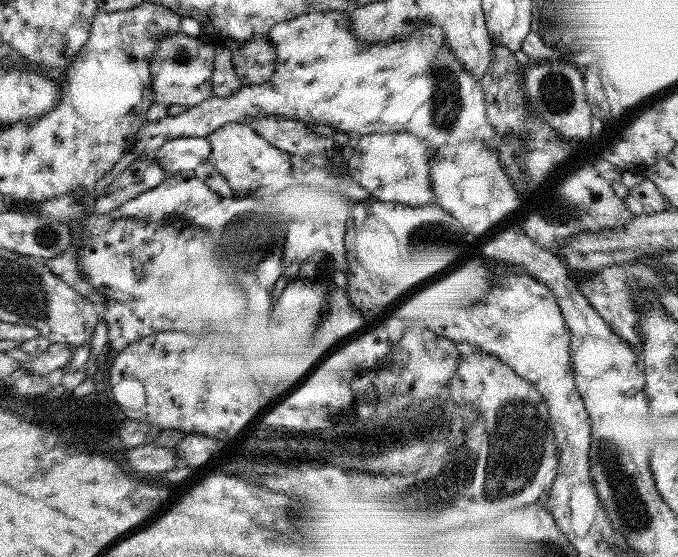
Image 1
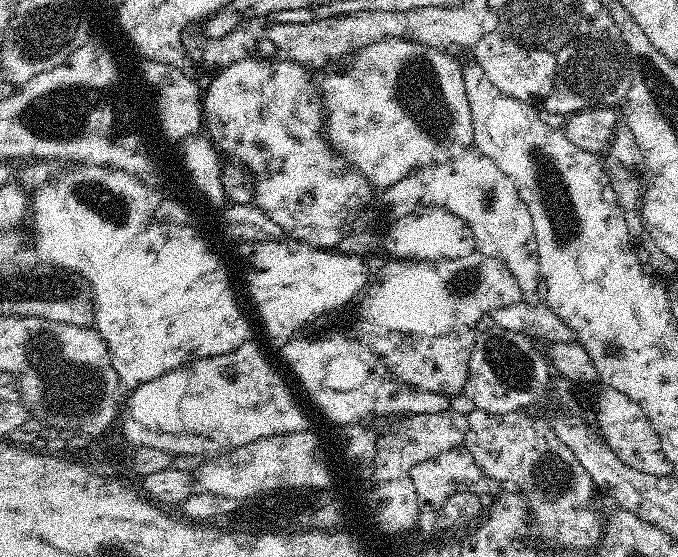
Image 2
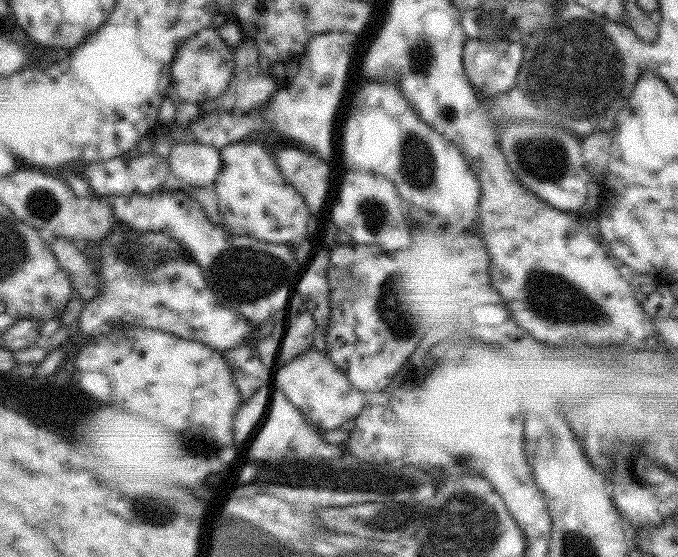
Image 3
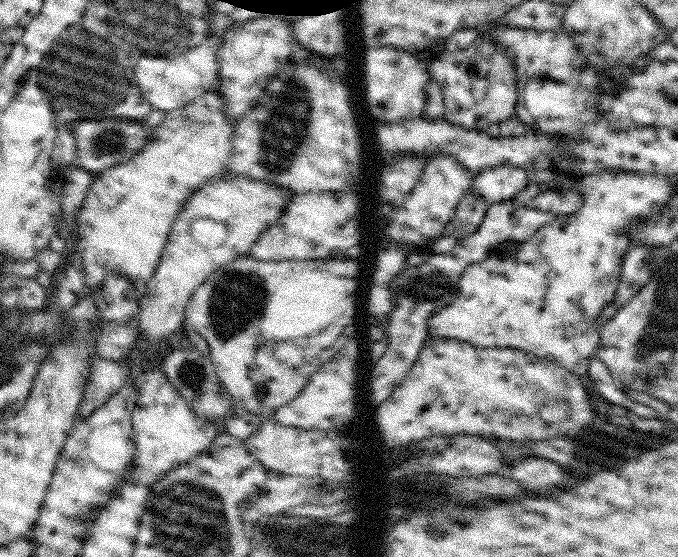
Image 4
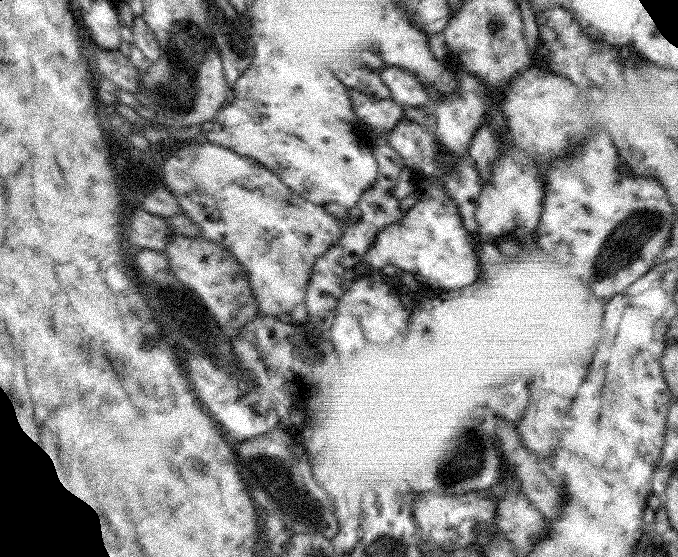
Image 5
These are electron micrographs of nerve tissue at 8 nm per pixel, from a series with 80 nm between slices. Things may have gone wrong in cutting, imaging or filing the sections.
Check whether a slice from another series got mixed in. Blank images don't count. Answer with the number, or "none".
none

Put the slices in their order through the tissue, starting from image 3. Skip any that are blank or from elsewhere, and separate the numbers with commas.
3, 1, 4, 5, 2

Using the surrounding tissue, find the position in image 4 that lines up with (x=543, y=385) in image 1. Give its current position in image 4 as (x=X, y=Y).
(x=160, y=475)

